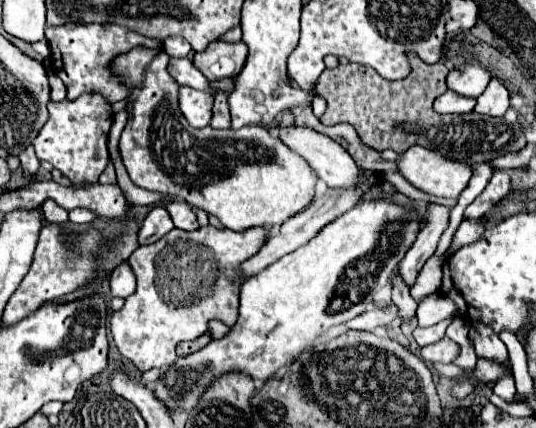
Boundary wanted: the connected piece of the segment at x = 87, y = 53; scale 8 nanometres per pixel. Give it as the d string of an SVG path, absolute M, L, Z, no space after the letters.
M66 23L66 25L58 25L58 27L46 27L46 41L50 45L50 57L52 63L56 65L56 69L60 71L60 61L62 61L62 71L60 79L66 83L68 87L68 99L76 99L80 93L88 93L88 91L100 91L100 95L104 95L110 103L122 101L126 99L126 95L130 93L128 85L124 87L124 83L120 83L118 75L114 71L110 71L112 61L130 51L132 47L148 47L148 49L158 49L162 47L160 39L150 39L144 35L138 35L122 25L116 23Z

